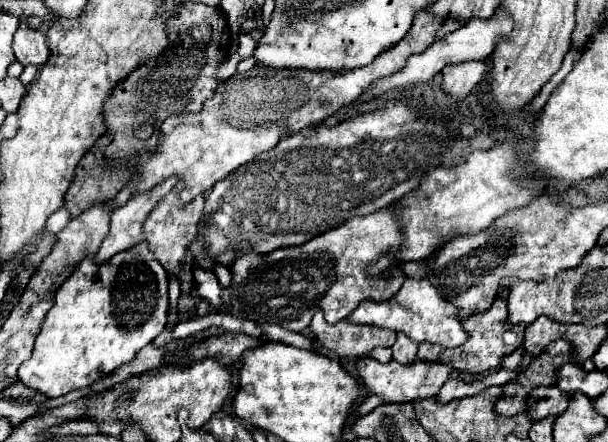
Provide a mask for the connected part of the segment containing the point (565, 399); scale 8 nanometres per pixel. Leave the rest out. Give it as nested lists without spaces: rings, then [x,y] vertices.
[[[555,385],[537,387],[529,395],[527,415],[529,419],[535,419],[535,421],[545,419],[549,415],[561,415],[567,409],[567,403],[569,403],[569,395],[557,389]]]

